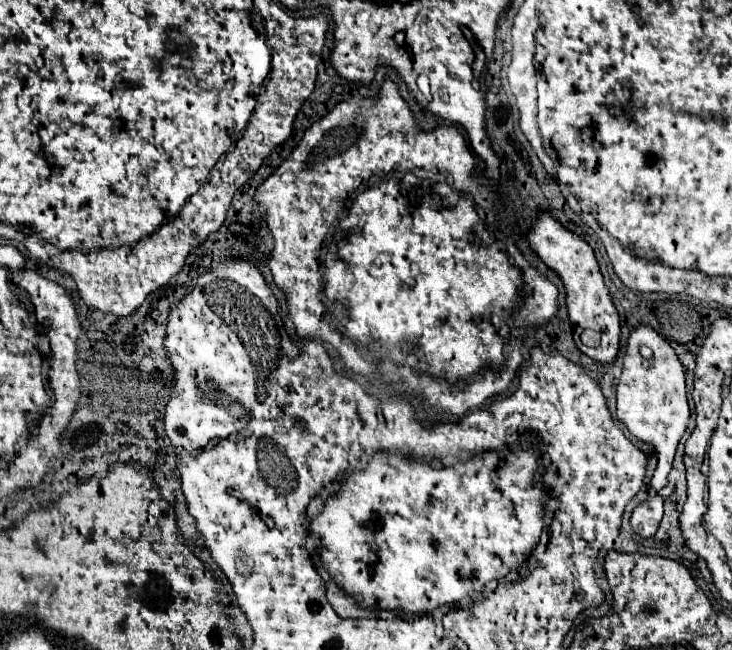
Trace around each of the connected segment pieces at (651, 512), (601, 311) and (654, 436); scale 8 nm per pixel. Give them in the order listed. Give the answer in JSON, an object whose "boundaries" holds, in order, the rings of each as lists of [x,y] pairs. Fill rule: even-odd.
{"boundaries":[[[[651,495],[647,501],[639,503],[631,513],[631,527],[641,537],[653,537],[659,529],[663,517],[663,497]]],[[[549,211],[537,213],[535,223],[525,233],[525,241],[531,245],[531,251],[551,271],[555,271],[561,277],[561,281],[565,285],[567,313],[569,313],[569,321],[573,325],[573,337],[575,337],[577,347],[595,361],[601,361],[601,363],[615,361],[617,345],[619,345],[619,315],[611,303],[609,291],[603,283],[603,275],[599,273],[599,265],[597,265],[595,253],[589,247],[589,243],[585,243],[579,235],[565,229]],[[583,329],[595,329],[601,335],[599,347],[587,347],[581,343],[579,335],[583,333]]],[[[637,325],[631,329],[623,357],[621,379],[617,385],[617,417],[637,439],[649,443],[657,451],[659,463],[651,477],[651,489],[663,489],[669,481],[669,471],[673,465],[677,443],[683,437],[689,421],[689,405],[681,363],[671,345],[649,325]]]]}

